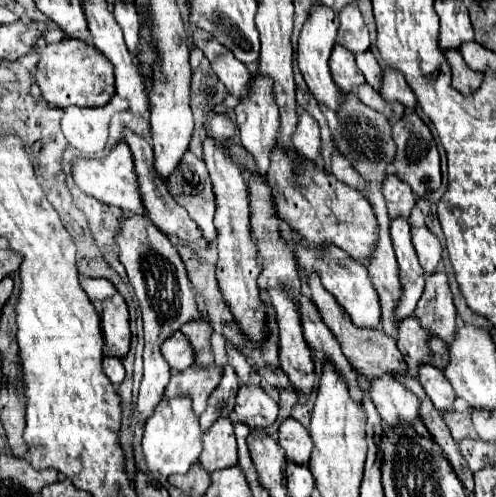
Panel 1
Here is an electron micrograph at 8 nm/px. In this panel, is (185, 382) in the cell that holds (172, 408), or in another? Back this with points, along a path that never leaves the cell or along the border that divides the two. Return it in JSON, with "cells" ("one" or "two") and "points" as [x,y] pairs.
{"cells":"two","points":[[165,396],[169,396],[169,398],[178,396],[179,394],[190,396],[193,401],[194,413],[197,416],[199,416]]}

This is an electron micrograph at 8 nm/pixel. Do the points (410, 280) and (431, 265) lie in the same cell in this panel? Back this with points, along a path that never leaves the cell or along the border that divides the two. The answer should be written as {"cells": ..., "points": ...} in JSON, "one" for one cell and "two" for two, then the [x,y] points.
{"cells":"two","points":[[411,227],[410,233],[412,243],[414,249],[416,250],[420,265],[423,267],[423,270],[425,271],[425,274]]}

